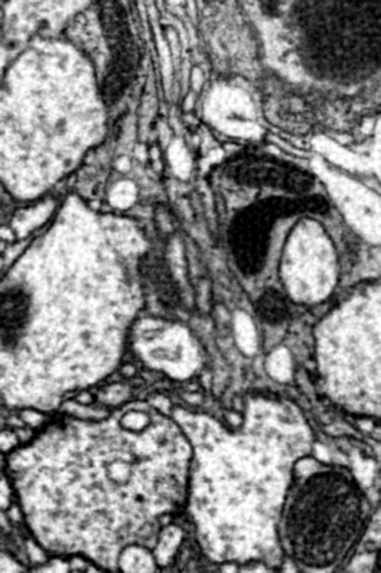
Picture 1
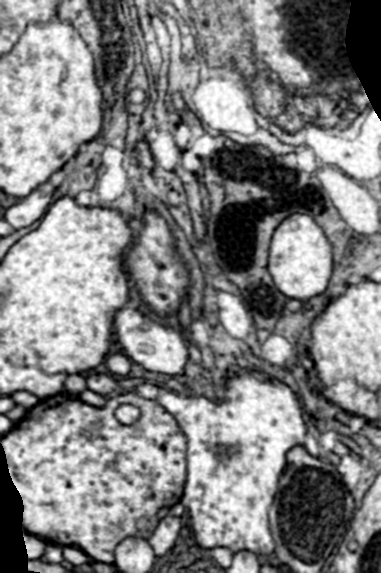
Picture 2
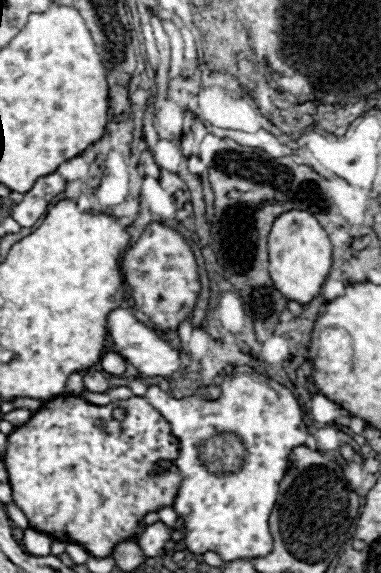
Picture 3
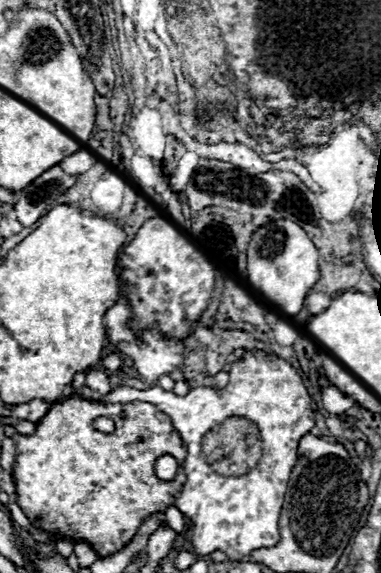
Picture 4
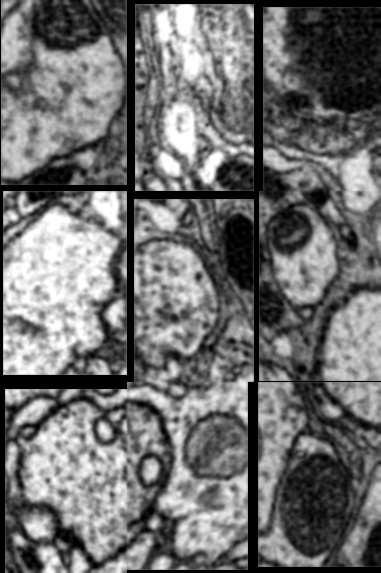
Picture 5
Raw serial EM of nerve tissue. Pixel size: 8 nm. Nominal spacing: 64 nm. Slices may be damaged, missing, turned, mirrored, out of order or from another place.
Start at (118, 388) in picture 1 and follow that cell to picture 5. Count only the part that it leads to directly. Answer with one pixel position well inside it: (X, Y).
(99, 369)

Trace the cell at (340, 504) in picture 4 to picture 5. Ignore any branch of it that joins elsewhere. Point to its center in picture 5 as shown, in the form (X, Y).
(314, 501)

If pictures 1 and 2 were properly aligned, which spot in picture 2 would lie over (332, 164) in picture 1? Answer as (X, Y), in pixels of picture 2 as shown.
(323, 155)

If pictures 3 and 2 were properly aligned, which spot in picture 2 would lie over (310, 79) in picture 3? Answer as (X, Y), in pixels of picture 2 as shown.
(311, 76)

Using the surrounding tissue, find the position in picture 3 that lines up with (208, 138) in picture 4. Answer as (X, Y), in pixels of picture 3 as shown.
(228, 126)

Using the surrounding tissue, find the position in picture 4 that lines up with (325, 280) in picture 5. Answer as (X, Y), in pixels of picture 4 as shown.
(306, 292)

